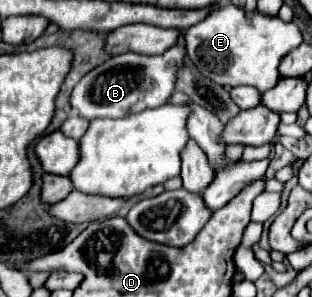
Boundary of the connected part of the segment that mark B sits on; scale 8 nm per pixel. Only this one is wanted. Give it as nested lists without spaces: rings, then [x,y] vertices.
[[[174,45],[166,53],[152,55],[152,57],[134,55],[134,53],[110,57],[108,61],[94,67],[90,73],[86,73],[76,83],[76,87],[72,89],[72,95],[70,95],[70,105],[72,105],[72,109],[78,111],[80,117],[84,117],[88,121],[98,119],[98,117],[118,119],[124,115],[126,117],[136,115],[144,109],[160,107],[166,103],[166,99],[174,91],[176,71],[178,71],[178,67],[182,67],[184,55],[186,55],[184,47]]]

